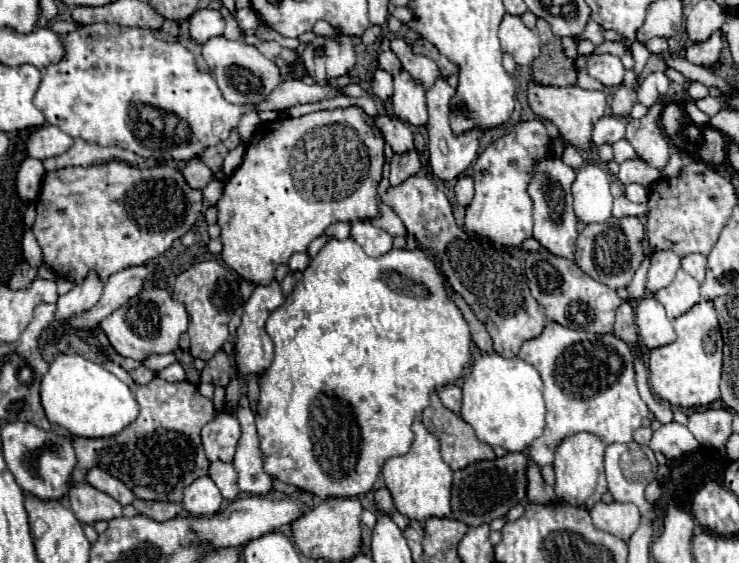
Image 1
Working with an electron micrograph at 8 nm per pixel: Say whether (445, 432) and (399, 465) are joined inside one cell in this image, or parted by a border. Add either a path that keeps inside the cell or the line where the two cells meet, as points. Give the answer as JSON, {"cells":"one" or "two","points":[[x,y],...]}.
{"cells":"two","points":[[420,418],[424,426],[440,440],[442,460],[453,471]]}

